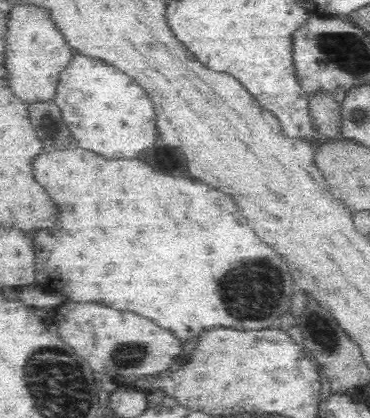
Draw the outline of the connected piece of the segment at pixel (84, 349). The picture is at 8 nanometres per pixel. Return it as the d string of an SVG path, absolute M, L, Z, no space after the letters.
M69 302L65 308L65 320L59 328L59 334L65 342L69 342L81 358L85 358L93 372L107 374L111 378L137 378L151 372L161 372L180 358L181 344L171 332L155 326L151 320L133 314L119 312L101 304L87 302Z

